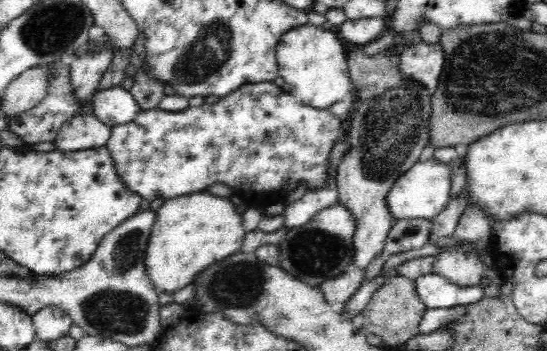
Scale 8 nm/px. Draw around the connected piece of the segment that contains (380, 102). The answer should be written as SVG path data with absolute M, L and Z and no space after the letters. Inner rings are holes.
M355 51L355 53L351 53L348 56L348 70L349 70L349 80L351 81L352 90L358 93L358 108L352 117L352 124L348 129L348 134L346 135L346 141L348 141L349 149L346 153L345 157L341 159L341 163L338 165L337 170L337 189L338 189L338 203L343 204L353 218L355 218L356 222L356 231L354 232L354 236L352 238L352 247L353 247L353 258L352 263L350 265L355 265L355 268L361 270L361 272L365 273L366 267L379 255L382 253L385 247L385 240L392 229L395 221L391 219L391 212L387 210L387 205L385 205L385 195L387 195L391 185L397 181L405 173L405 171L409 171L411 166L417 161L419 155L423 149L427 146L429 141L429 117L431 117L431 104L429 104L431 94L428 92L428 89L422 87L422 85L418 85L418 83L410 83L409 79L403 79L399 74L399 59L400 55L395 52L394 54L385 54L383 52L377 52L375 55L371 57L365 56L365 54L361 53L361 51Z

